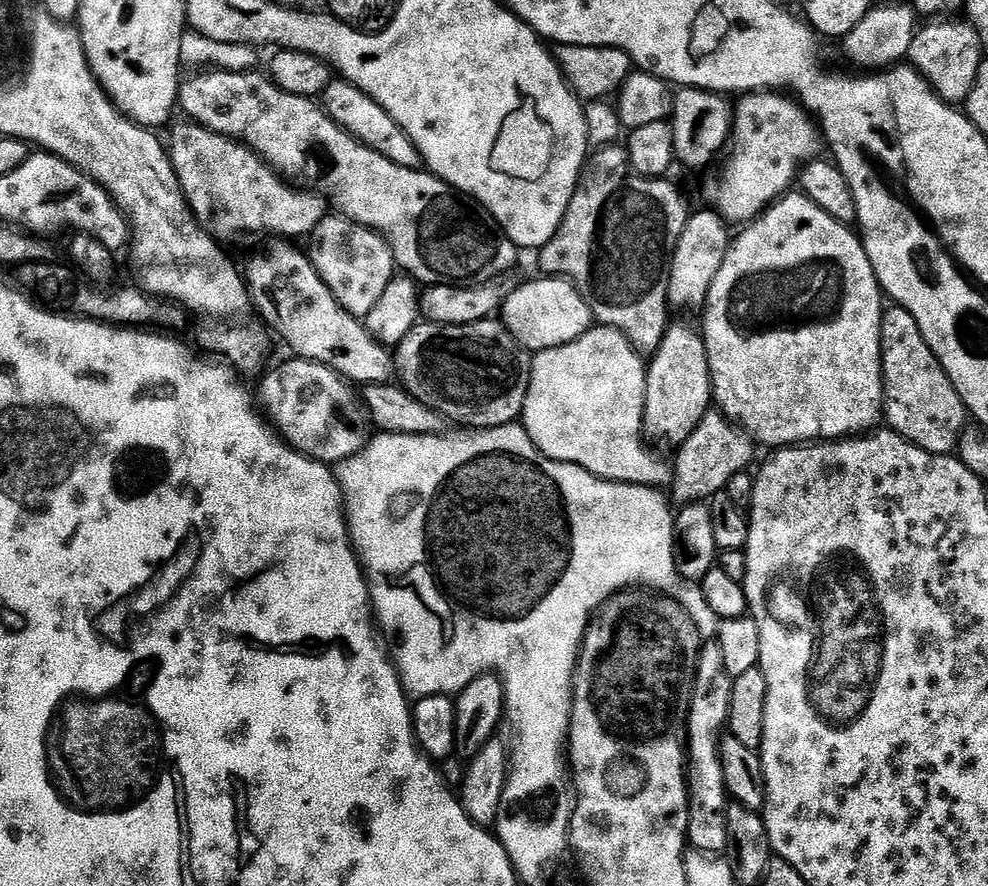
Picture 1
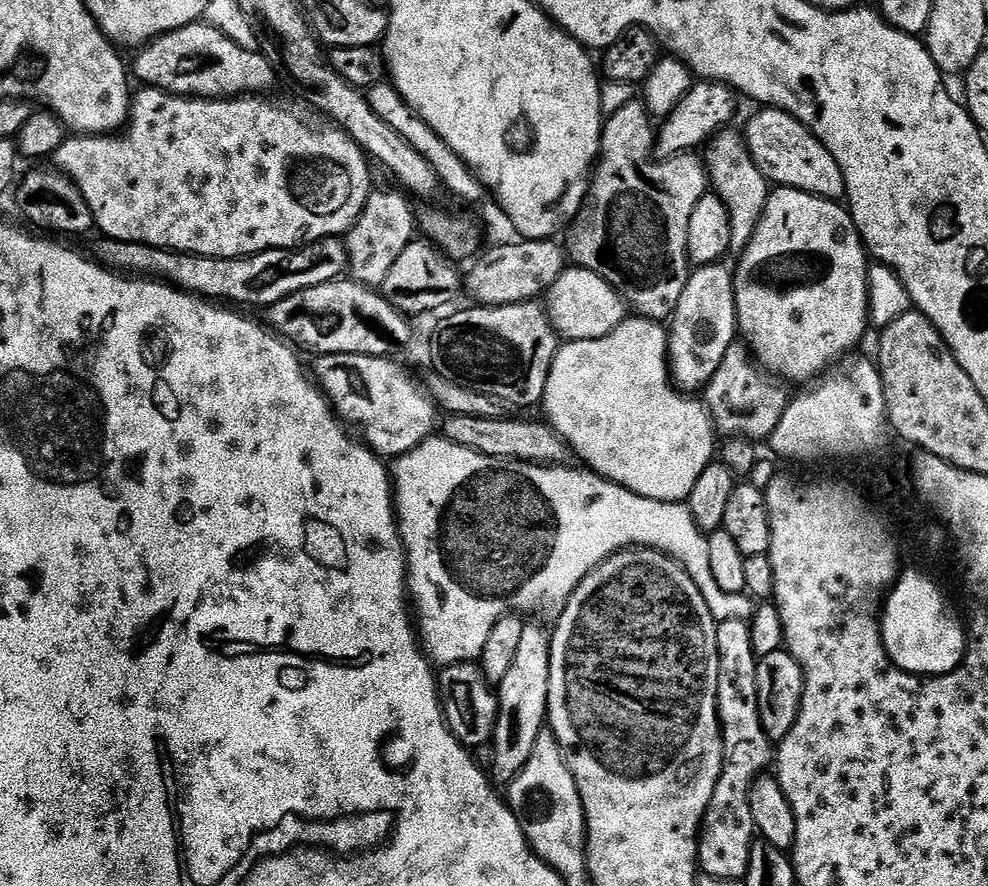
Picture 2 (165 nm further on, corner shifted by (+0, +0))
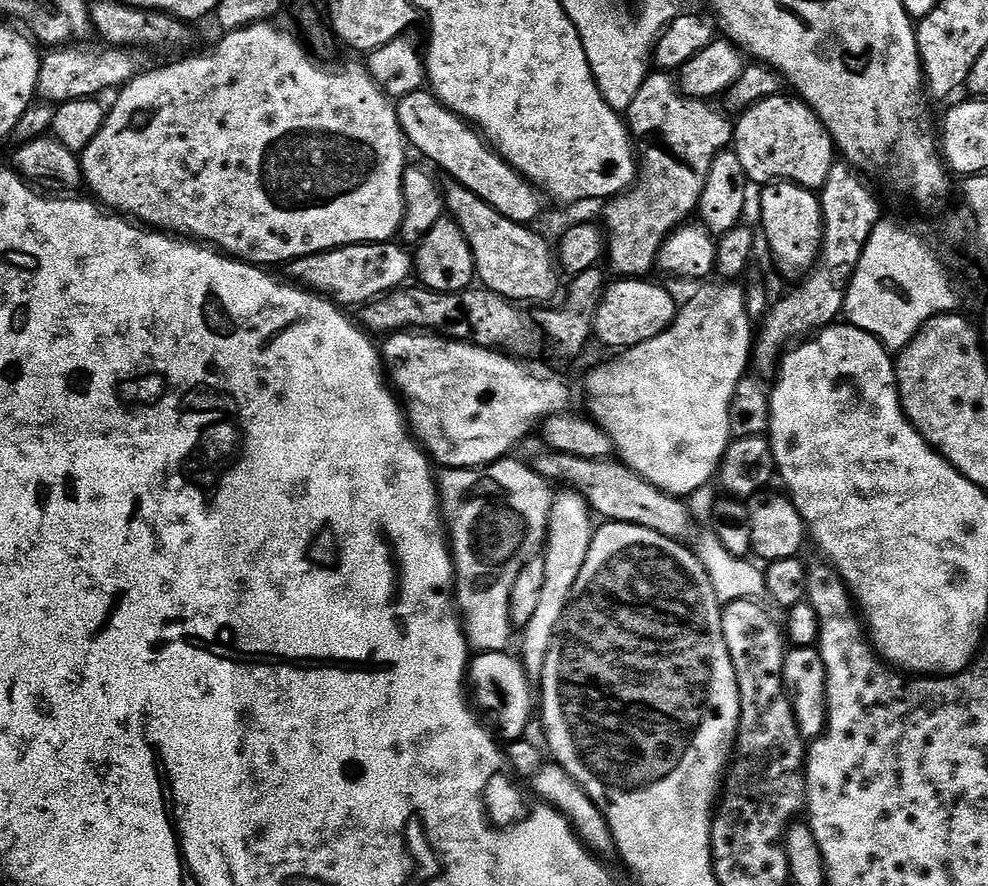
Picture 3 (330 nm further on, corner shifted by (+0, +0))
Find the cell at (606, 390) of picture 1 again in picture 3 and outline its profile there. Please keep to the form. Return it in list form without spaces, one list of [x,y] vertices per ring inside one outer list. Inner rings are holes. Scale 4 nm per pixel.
[[[704,282],[688,301],[679,305],[671,326],[662,334],[633,348],[625,348],[613,360],[600,364],[584,380],[584,392],[592,407],[591,419],[612,439],[615,455],[646,482],[671,496],[691,497],[717,475],[724,452],[733,439],[730,402],[738,382],[754,356],[754,324],[748,318],[745,289],[736,282]]]

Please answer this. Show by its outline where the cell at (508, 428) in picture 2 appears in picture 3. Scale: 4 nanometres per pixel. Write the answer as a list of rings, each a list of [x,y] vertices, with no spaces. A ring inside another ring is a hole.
[[[544,450],[541,453],[534,461],[536,471],[545,480],[561,480],[564,483],[561,485],[582,494],[582,498],[597,517],[604,516],[600,518],[613,524],[637,524],[646,530],[654,530],[666,538],[681,542],[687,541],[688,535],[693,535],[694,517],[689,505],[681,497],[658,490],[658,486],[646,482],[646,478],[630,470],[619,459],[595,460],[551,450]]]

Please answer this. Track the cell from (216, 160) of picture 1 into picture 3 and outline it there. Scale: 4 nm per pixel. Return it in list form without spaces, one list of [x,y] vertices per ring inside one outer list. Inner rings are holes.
[[[276,22],[247,24],[245,28],[225,31],[213,52],[205,56],[188,56],[177,64],[168,64],[153,72],[145,70],[119,89],[120,97],[113,102],[112,108],[110,104],[107,109],[102,130],[94,134],[94,142],[90,142],[90,146],[86,146],[86,150],[78,156],[83,183],[105,209],[135,218],[141,225],[215,246],[235,259],[257,266],[284,266],[303,256],[340,248],[344,244],[386,244],[399,233],[404,222],[406,141],[393,97],[387,96],[376,85],[368,72],[367,63],[360,61],[359,64],[352,60],[345,66],[344,72],[327,72],[318,61],[312,60],[316,58],[302,40],[300,45],[294,33],[272,23]]]

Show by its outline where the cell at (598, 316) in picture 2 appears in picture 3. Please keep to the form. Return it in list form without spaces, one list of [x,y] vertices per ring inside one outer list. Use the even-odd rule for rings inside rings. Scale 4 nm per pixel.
[[[620,278],[617,284],[609,283],[596,311],[595,339],[612,350],[633,348],[658,334],[674,322],[678,311],[675,300],[660,284],[651,284],[648,278]]]

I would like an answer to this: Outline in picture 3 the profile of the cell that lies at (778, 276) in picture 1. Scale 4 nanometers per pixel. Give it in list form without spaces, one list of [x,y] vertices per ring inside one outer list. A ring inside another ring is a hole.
[[[777,180],[763,185],[760,196],[760,224],[764,227],[764,236],[768,239],[768,248],[776,259],[776,264],[784,272],[804,274],[811,269],[820,257],[820,245],[824,243],[824,215],[820,209],[819,195],[813,189],[800,184],[791,184],[789,180]]]

